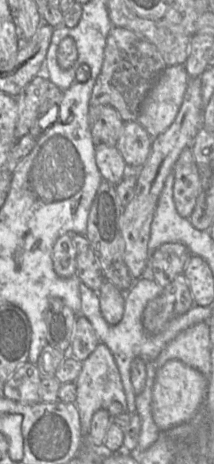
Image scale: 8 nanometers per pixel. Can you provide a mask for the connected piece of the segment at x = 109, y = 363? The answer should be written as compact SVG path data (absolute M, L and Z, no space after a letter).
M99 342L95 350L82 362L82 369L75 380L75 384L77 389L75 404L78 408L85 441L90 431L92 417L97 410L101 408L108 409L108 406L113 401L118 401L123 408L123 412L128 412L126 396L118 367L111 351L104 343Z

